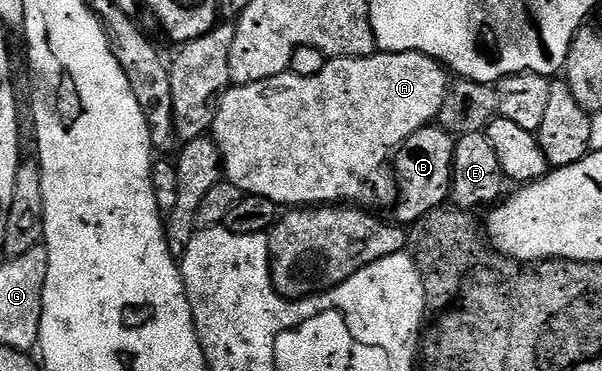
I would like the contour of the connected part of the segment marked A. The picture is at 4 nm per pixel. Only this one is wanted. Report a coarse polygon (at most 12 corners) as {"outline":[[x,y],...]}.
{"outline":[[424,53],[333,57],[235,85],[226,180],[280,207],[379,197],[438,118]]}

